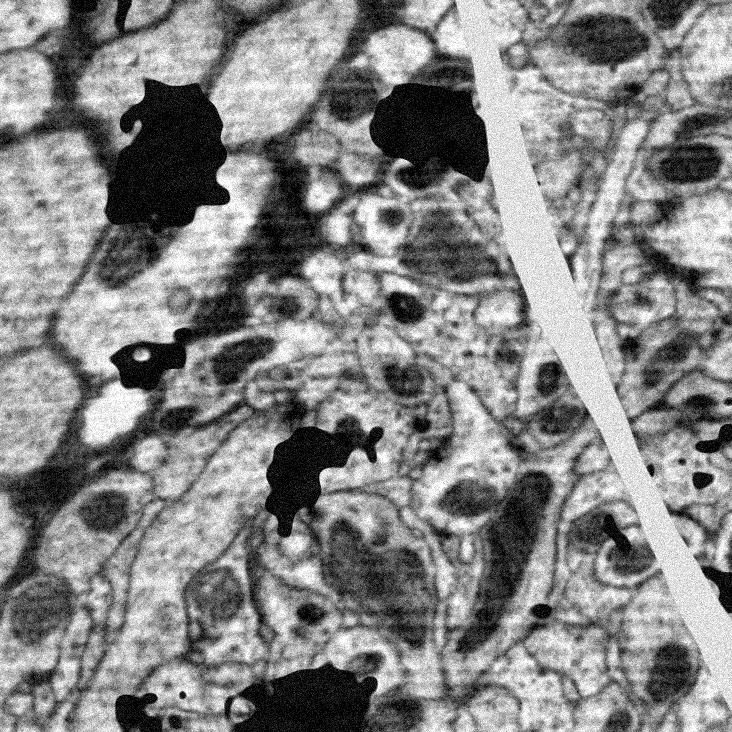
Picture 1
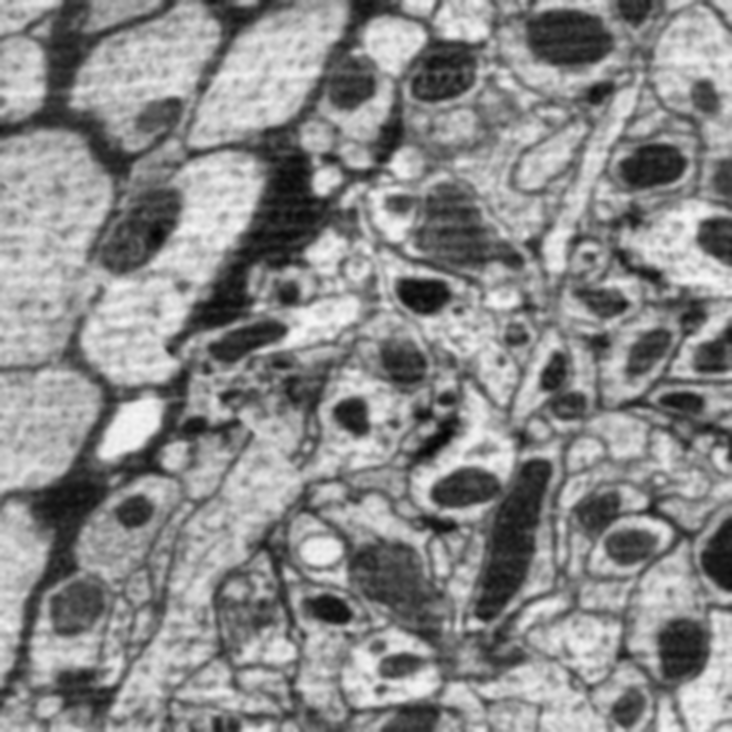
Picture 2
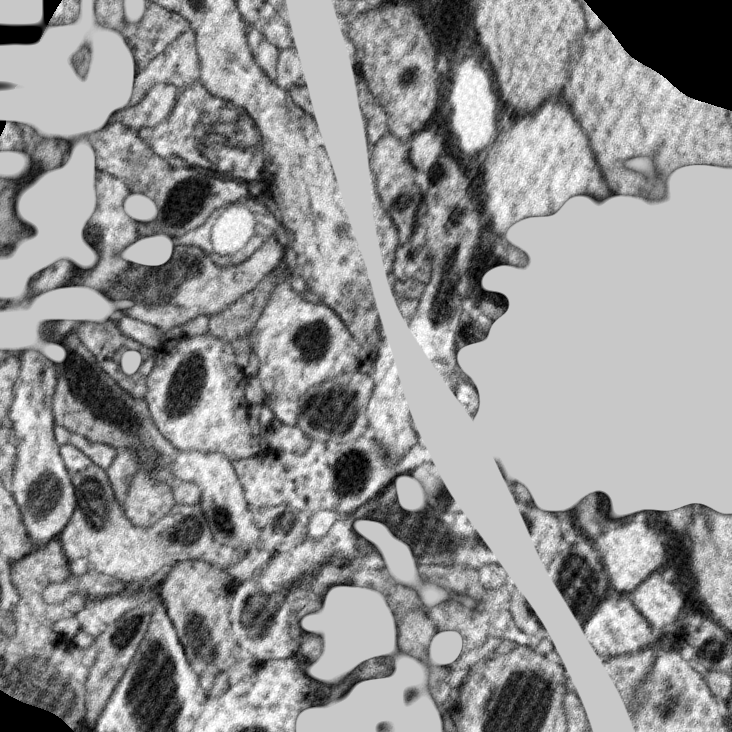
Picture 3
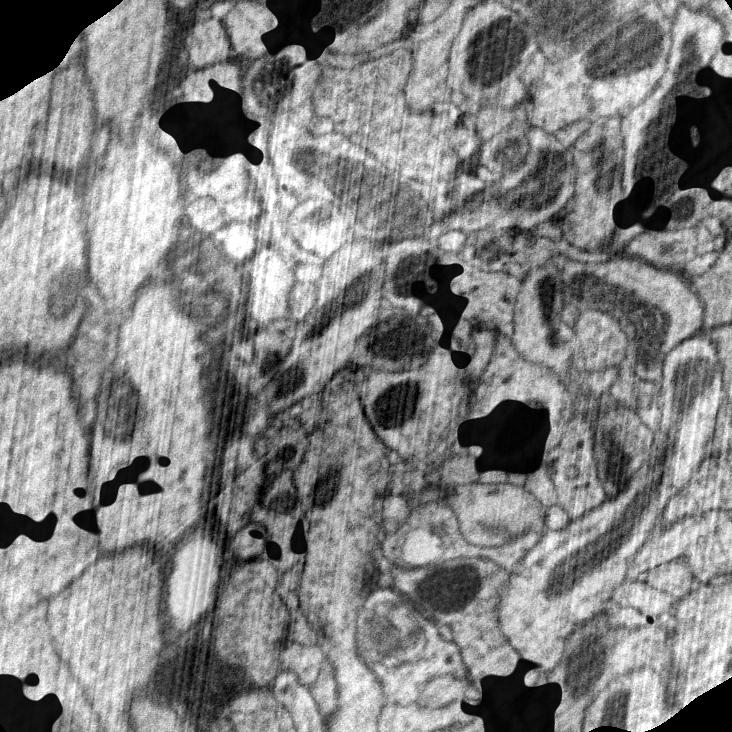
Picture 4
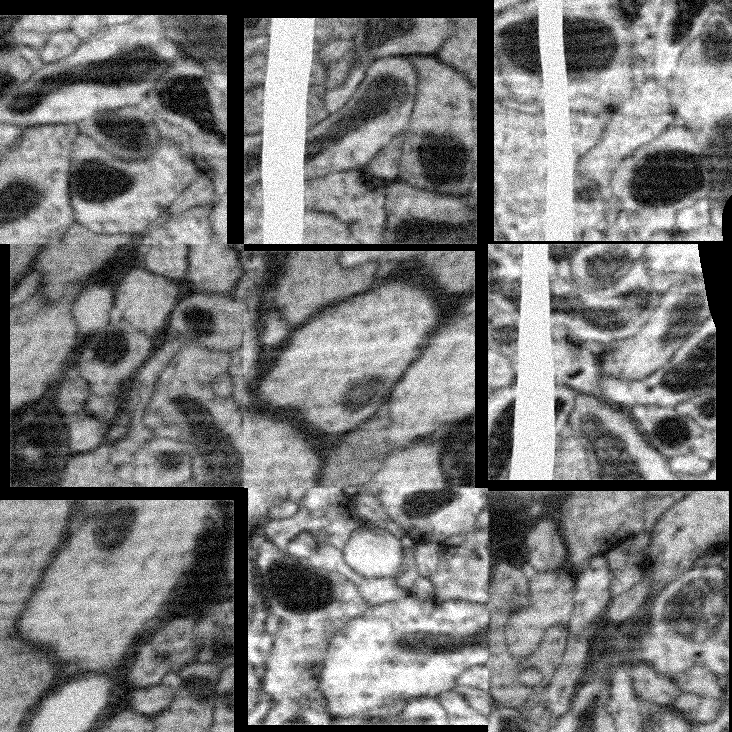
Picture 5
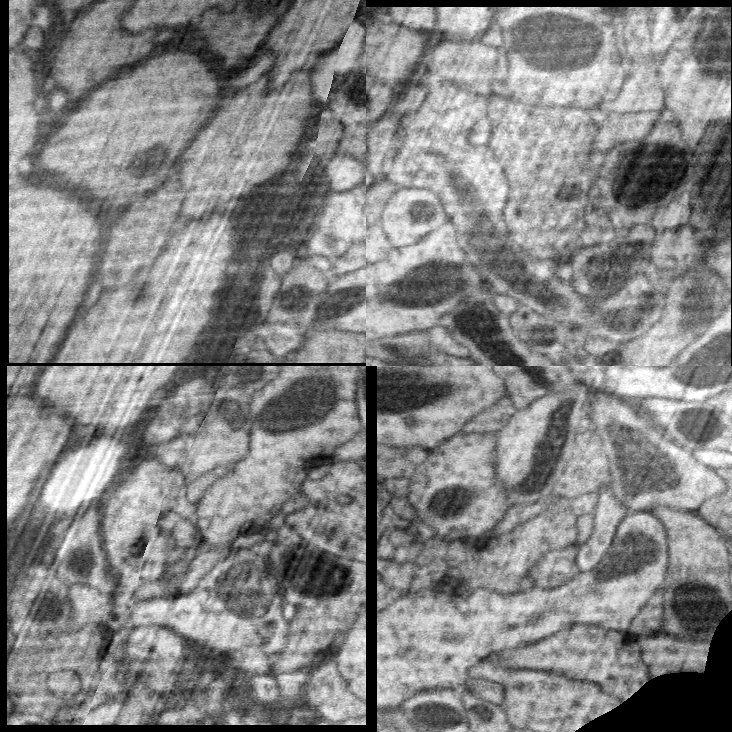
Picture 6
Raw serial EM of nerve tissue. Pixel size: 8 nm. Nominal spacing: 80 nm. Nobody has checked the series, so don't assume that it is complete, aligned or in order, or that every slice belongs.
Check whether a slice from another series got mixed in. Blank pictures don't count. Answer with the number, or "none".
none

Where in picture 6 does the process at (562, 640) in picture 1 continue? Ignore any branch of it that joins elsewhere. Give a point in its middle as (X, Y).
(592, 654)

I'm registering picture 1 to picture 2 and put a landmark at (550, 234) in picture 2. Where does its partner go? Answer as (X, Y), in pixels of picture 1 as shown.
(582, 235)

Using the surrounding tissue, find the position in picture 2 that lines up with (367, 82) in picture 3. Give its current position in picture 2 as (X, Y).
(157, 542)

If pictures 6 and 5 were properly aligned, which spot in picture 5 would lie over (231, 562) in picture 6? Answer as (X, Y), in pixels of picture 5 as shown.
(683, 586)

